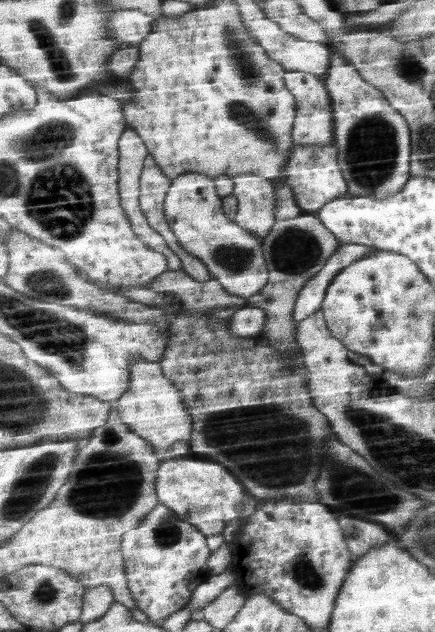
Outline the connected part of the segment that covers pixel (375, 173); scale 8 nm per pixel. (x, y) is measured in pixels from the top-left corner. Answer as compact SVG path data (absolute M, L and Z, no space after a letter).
M333 53L327 84L335 107L335 145L339 150L339 164L347 178L351 196L385 200L403 192L413 176L410 122L378 86L367 82L361 72L343 58L343 54Z

